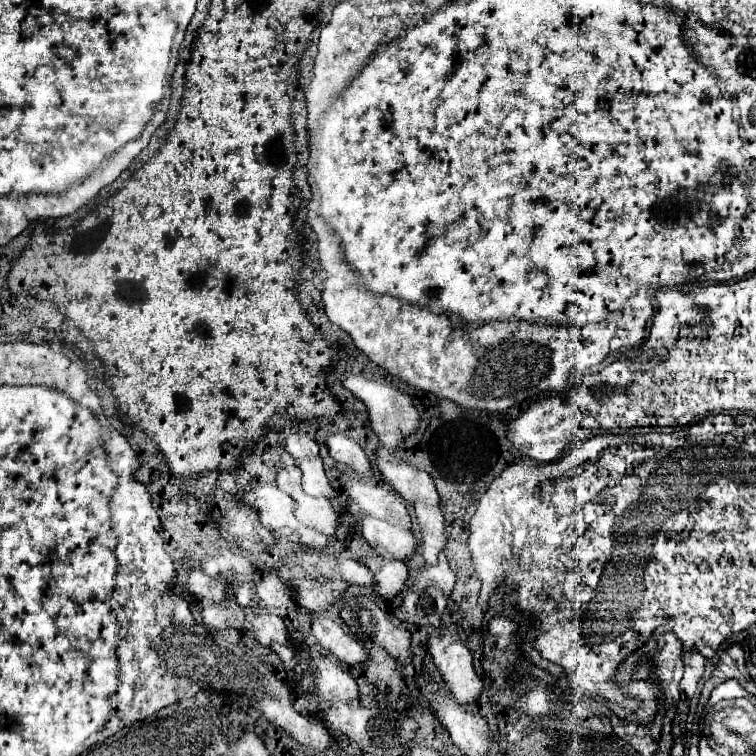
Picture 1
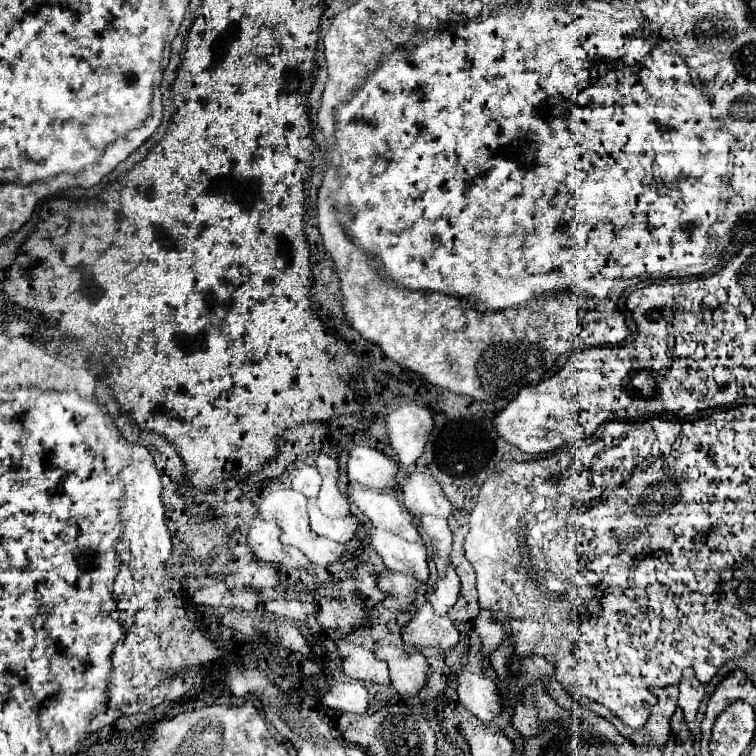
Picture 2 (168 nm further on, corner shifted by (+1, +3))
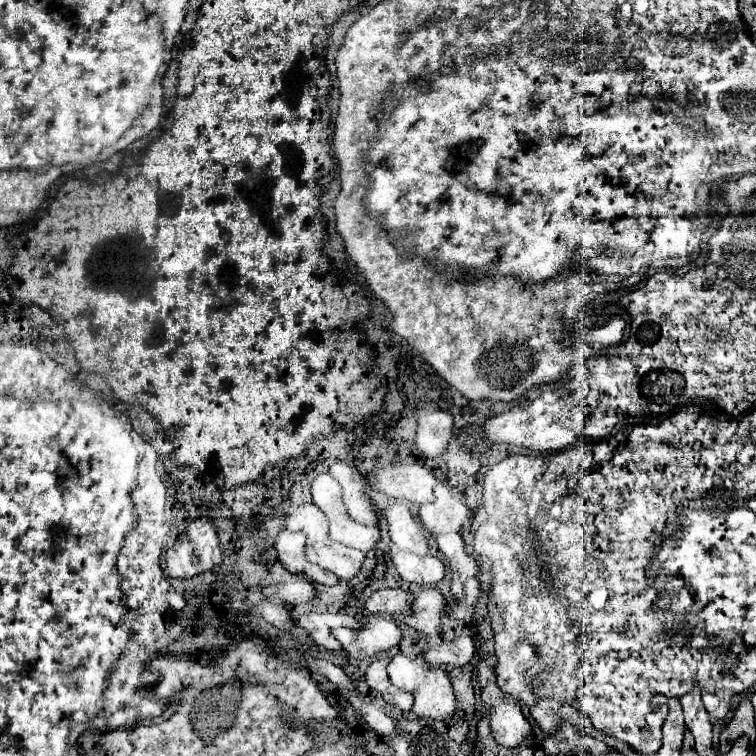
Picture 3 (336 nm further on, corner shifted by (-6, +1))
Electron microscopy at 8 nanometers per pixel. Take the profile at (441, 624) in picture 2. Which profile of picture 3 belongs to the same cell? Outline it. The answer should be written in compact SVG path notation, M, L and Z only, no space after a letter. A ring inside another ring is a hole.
M466 637L466 639L454 639L450 643L444 643L438 649L432 649L432 651L424 653L424 657L430 665L464 667L464 665L470 663L474 653L476 653L474 641L470 637Z

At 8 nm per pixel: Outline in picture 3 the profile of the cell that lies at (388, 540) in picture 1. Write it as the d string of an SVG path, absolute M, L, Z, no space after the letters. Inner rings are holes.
M392 547L390 553L400 577L412 585L434 587L444 579L444 563L438 557L418 557L414 553L404 553L396 547Z

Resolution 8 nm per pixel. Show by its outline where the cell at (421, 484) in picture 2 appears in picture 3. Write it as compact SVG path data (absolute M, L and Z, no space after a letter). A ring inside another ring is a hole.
M438 485L436 487L436 501L422 505L420 507L420 519L422 525L432 533L444 533L446 531L454 531L454 525L462 523L462 515L472 515L470 509L452 495L452 491L446 485Z

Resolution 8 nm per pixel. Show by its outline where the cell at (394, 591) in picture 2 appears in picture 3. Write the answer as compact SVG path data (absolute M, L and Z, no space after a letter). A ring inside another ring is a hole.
M424 589L412 601L412 615L404 617L402 623L422 631L426 635L438 635L442 629L442 613L446 611L446 599L438 589Z

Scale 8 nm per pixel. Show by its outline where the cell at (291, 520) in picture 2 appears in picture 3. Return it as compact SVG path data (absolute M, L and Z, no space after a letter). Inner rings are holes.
M304 505L298 509L298 529L306 535L306 555L310 563L336 573L340 579L358 575L364 563L364 553L332 541L326 517L318 507Z

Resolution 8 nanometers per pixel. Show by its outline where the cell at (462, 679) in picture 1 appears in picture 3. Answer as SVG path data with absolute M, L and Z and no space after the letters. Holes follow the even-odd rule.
M500 701L494 705L490 715L490 725L492 725L494 739L506 749L518 747L532 731L530 723L520 711L520 705L516 703L510 705L506 701Z

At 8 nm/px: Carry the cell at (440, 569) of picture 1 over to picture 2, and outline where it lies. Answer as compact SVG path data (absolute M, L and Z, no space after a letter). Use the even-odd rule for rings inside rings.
M449 565L445 569L445 575L437 579L437 583L433 585L433 593L427 593L427 599L431 601L433 609L439 615L445 615L457 601L459 595L459 577L455 573L455 569Z

